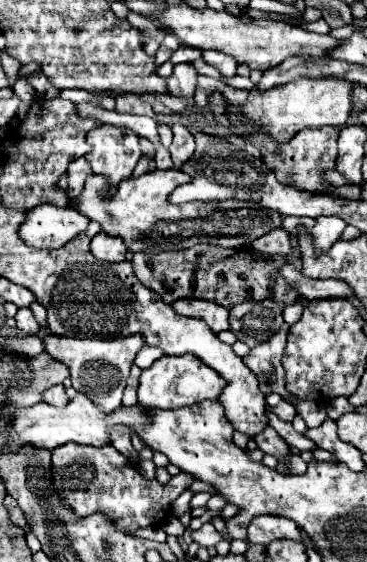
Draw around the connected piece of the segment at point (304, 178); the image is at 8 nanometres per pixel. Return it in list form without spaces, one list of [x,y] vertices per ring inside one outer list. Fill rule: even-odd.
[[[328,125],[322,129],[302,129],[302,133],[296,133],[294,139],[278,144],[280,153],[269,153],[262,149],[262,145],[258,145],[258,149],[263,154],[264,165],[272,173],[276,173],[276,179],[280,183],[290,185],[290,187],[298,187],[298,189],[306,189],[310,193],[328,193],[332,189],[326,189],[324,181],[320,181],[320,177],[326,171],[336,169],[338,133],[340,133],[340,129],[334,129]],[[286,179],[290,179],[290,183],[286,183]]]

